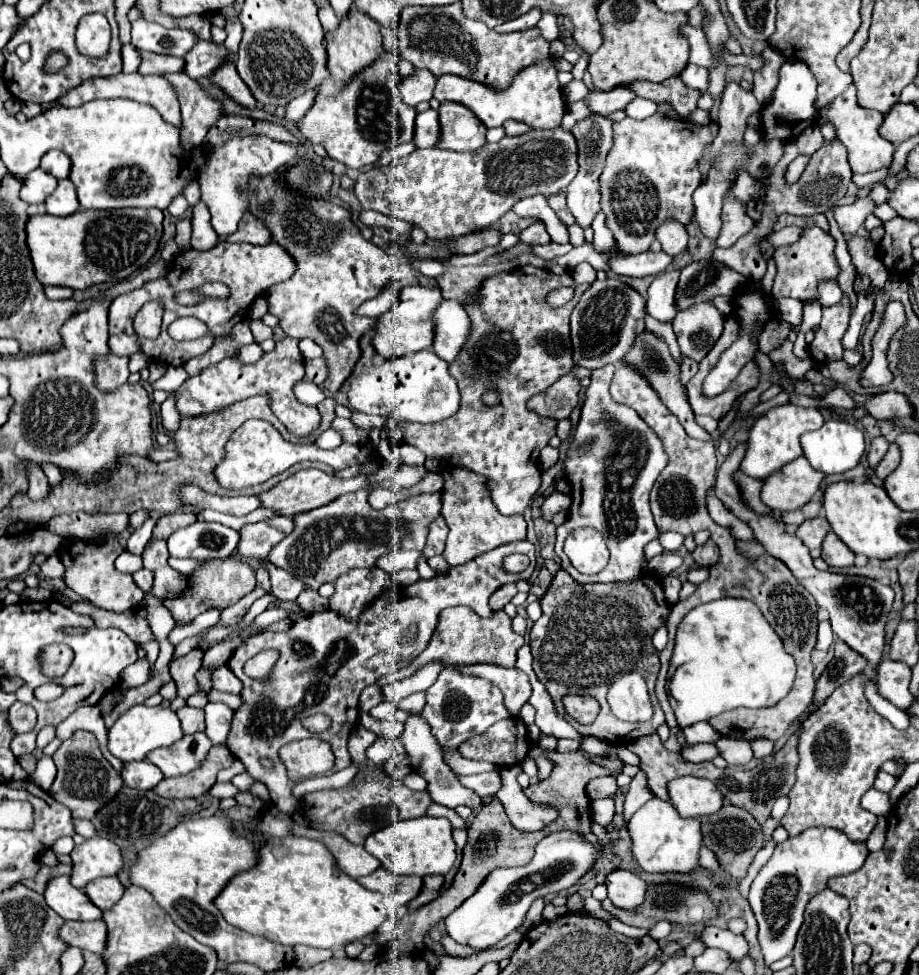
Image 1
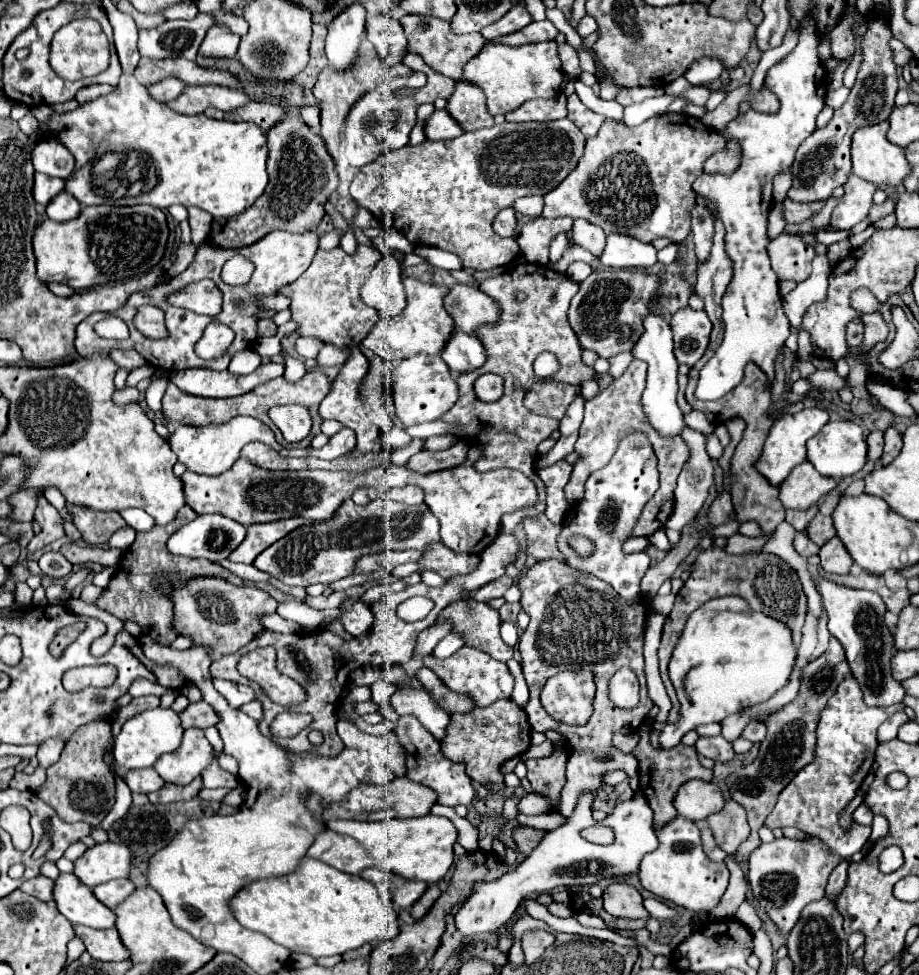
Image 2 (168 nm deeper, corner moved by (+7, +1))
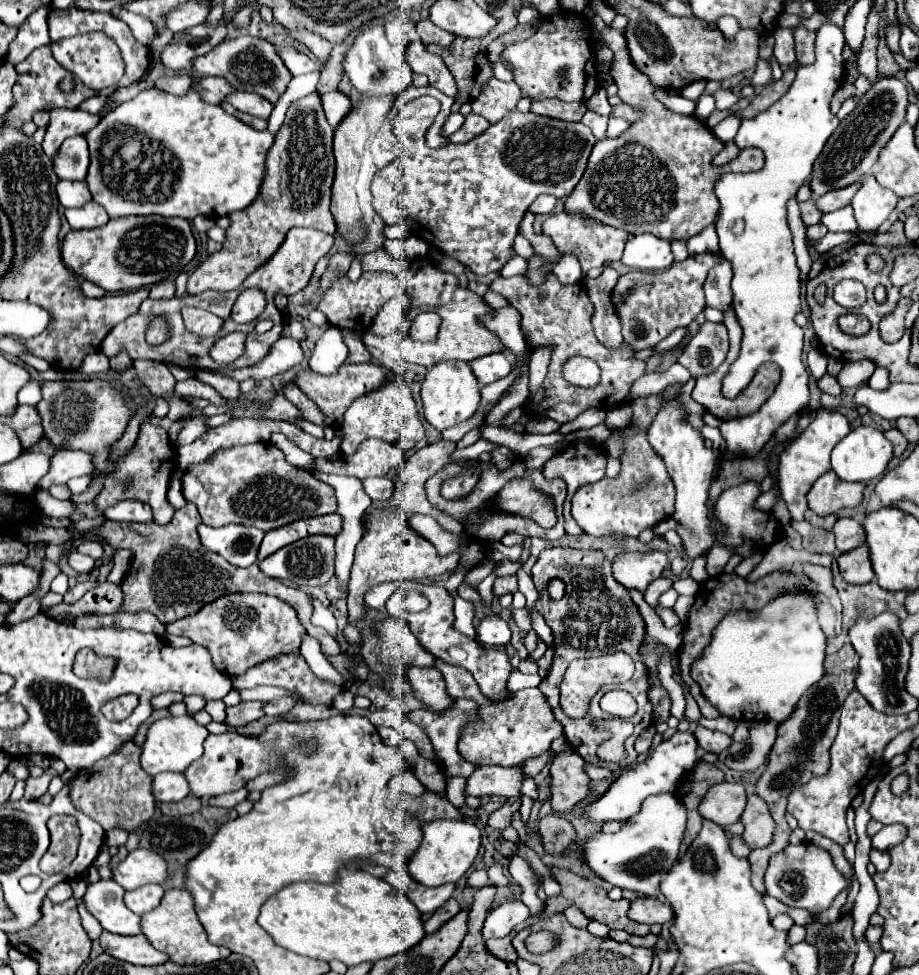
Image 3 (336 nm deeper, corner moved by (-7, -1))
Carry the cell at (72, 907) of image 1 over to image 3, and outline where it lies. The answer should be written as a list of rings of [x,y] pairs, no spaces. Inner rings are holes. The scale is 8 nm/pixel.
[[[98,880],[88,884],[82,900],[104,930],[120,936],[136,936],[142,932],[140,916],[126,908],[124,892],[126,890],[114,880]]]

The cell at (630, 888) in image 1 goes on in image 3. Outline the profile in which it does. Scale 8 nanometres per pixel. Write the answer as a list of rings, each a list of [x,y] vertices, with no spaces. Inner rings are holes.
[[[638,898],[632,902],[628,916],[634,922],[642,924],[666,924],[674,918],[674,912],[670,910],[668,904],[656,900],[656,898]]]

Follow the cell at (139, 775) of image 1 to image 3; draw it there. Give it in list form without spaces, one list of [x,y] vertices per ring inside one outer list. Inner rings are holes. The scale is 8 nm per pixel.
[[[158,774],[154,778],[152,792],[158,802],[180,802],[190,794],[190,786],[184,774]]]

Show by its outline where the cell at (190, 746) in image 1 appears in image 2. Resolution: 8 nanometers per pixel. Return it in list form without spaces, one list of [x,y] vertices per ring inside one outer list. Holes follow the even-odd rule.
[[[188,728],[184,732],[182,744],[168,754],[162,754],[154,770],[170,784],[190,784],[212,760],[212,746],[204,732],[198,728]]]

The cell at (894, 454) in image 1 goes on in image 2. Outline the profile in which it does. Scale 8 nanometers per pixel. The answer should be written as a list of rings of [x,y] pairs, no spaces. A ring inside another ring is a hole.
[[[888,428],[884,432],[884,440],[886,440],[886,446],[880,458],[880,466],[888,466],[900,454],[900,448],[902,448],[902,434],[896,428]]]

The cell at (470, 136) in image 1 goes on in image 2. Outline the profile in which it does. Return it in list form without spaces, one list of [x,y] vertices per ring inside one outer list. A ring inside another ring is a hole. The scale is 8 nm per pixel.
[[[456,84],[446,110],[464,132],[494,126],[492,116],[486,112],[486,98],[482,96],[482,90],[470,84]]]

